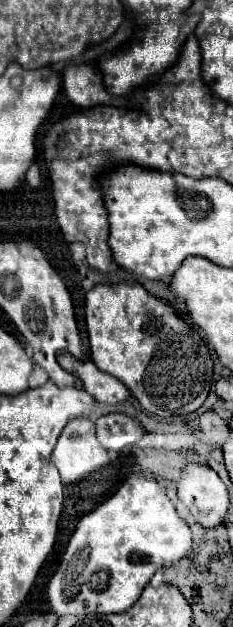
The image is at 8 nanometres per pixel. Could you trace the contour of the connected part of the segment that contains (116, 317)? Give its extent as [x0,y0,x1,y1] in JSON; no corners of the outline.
[86,283,214,417]

